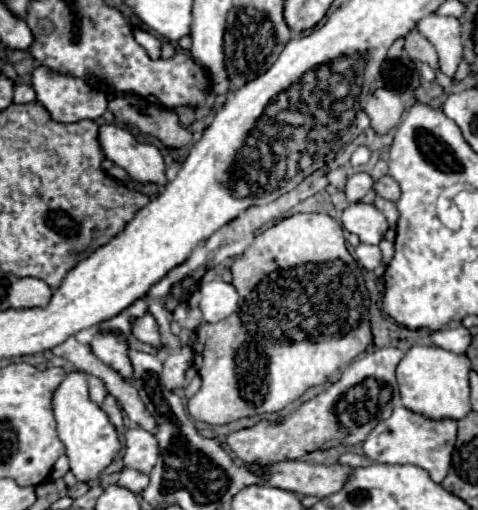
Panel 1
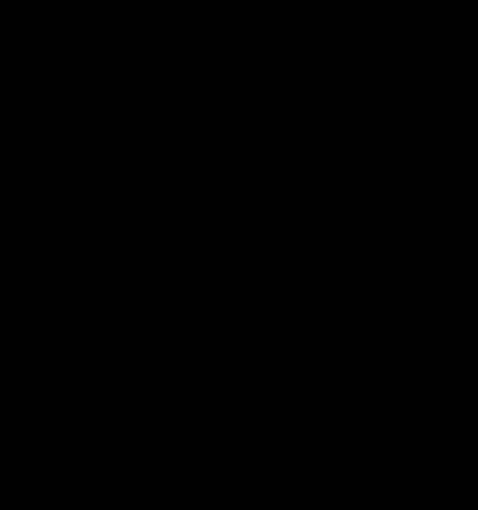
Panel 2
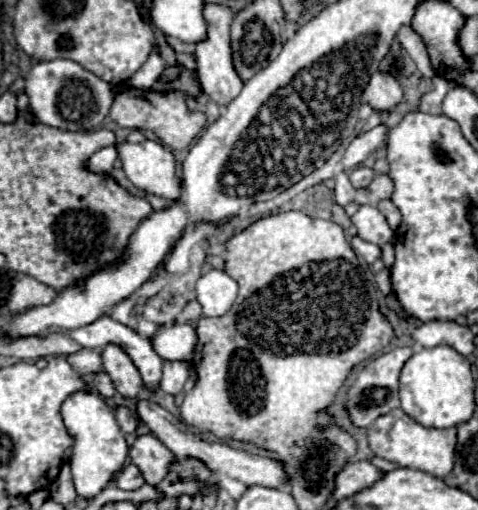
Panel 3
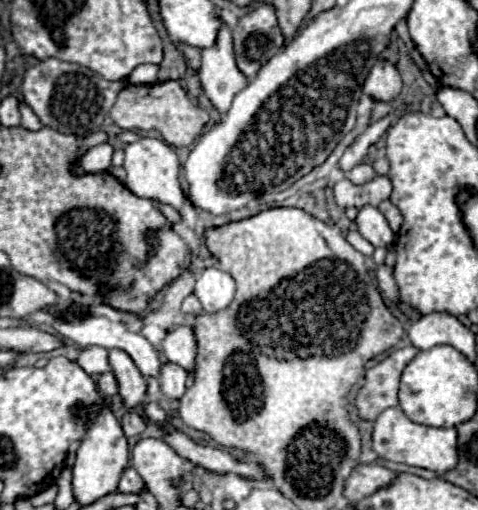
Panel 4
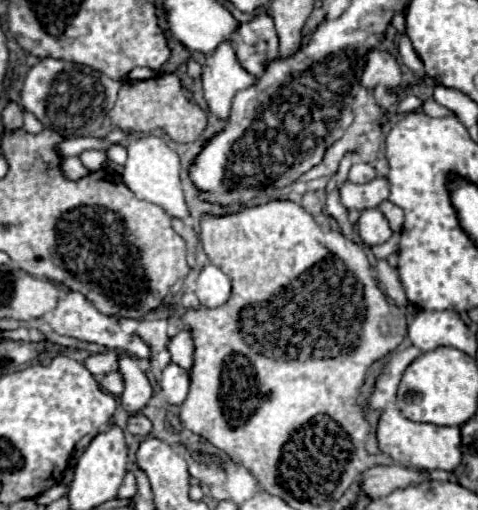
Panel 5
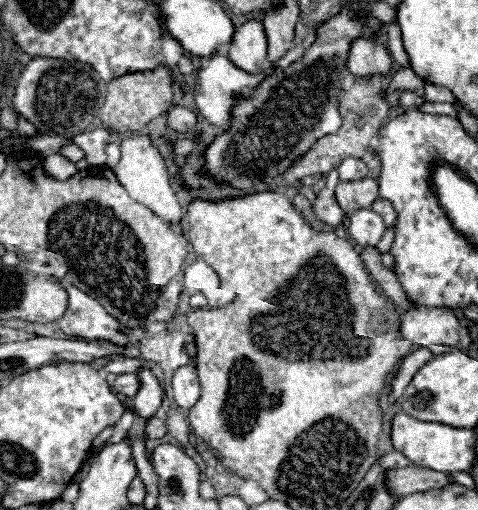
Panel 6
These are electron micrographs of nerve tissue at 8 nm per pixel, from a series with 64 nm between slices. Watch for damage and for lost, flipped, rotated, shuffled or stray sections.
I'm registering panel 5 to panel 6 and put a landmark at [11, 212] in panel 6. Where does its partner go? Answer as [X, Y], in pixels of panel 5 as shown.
[20, 214]

